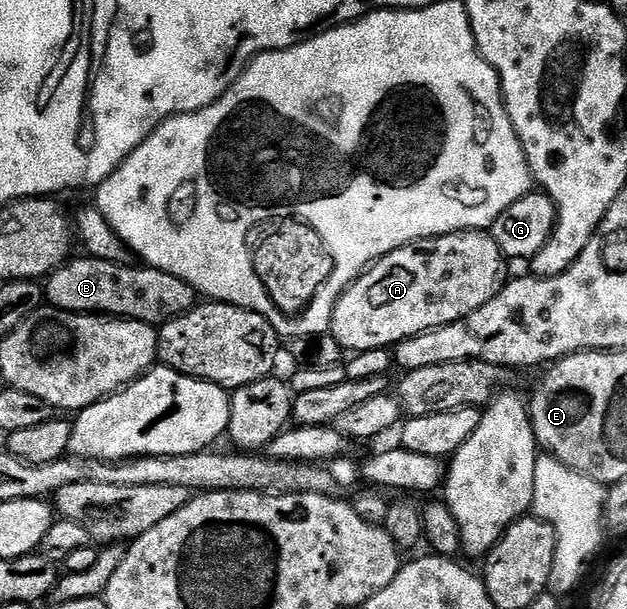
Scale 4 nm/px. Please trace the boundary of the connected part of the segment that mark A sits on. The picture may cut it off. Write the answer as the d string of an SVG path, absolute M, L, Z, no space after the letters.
M463 229L403 245L401 249L390 251L390 255L380 258L376 264L369 265L363 275L341 295L332 316L332 337L338 339L345 351L355 355L371 349L395 347L414 335L454 323L478 311L478 307L486 307L494 295L504 290L510 277L507 264L509 262L491 232L483 229Z

